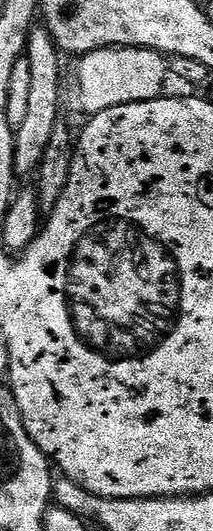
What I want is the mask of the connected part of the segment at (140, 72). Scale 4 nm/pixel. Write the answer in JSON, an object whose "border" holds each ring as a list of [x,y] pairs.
{"border":[[[142,47],[92,51],[83,56],[79,63],[80,72],[76,79],[80,82],[80,103],[88,110],[89,116],[114,109],[118,105],[161,98],[164,78],[170,75],[165,56],[159,51],[146,51]]]}

